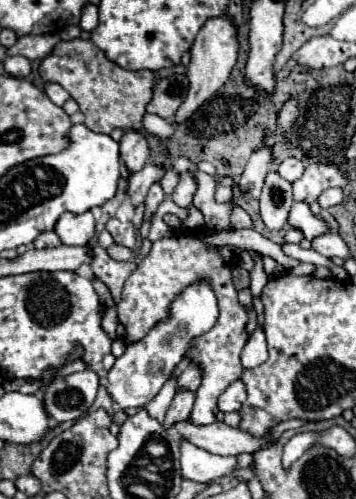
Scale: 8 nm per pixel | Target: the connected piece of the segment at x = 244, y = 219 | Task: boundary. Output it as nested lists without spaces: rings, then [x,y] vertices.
[[[234,205],[232,215],[230,215],[230,223],[232,223],[234,229],[244,229],[244,227],[252,229],[252,219],[250,219],[250,215],[240,205]]]

